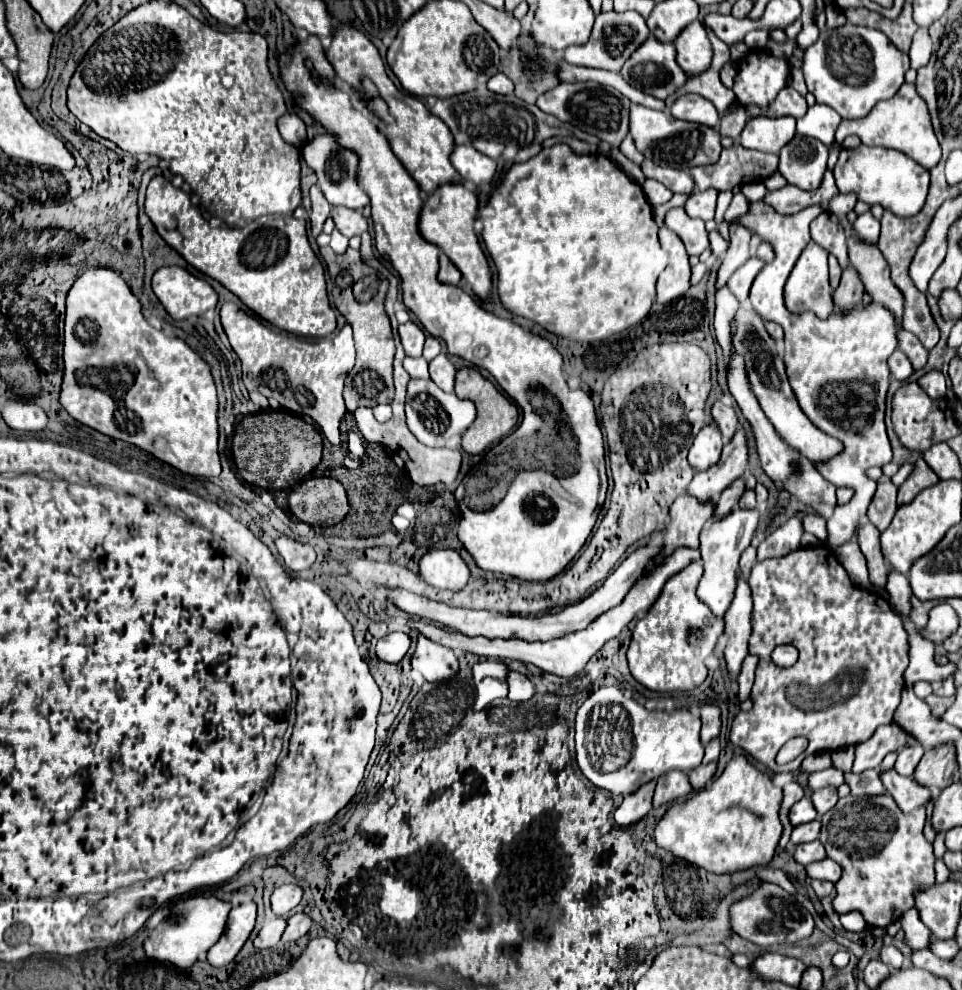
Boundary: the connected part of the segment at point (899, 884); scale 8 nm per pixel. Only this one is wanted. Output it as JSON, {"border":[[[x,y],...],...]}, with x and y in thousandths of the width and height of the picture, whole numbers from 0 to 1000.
{"border":[[[924,802],[914,804],[880,804],[866,814],[856,826],[853,826],[853,853],[858,855],[858,861],[864,869],[874,873],[876,885],[868,893],[868,907],[866,907],[866,919],[870,923],[878,923],[885,919],[893,919],[903,935],[920,937],[926,931],[935,929],[939,921],[949,917],[949,901],[953,895],[968,895],[972,889],[970,873],[970,853],[959,844],[959,832],[962,832],[962,814],[955,814],[949,818],[949,822],[939,822],[935,814],[924,806]]]}

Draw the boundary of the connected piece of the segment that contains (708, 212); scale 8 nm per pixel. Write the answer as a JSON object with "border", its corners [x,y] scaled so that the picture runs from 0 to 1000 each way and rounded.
{"border":[[[733,192],[733,194],[722,194],[720,198],[714,200],[712,212],[720,220],[729,222],[741,222],[743,218],[743,206],[745,206],[745,192]]]}

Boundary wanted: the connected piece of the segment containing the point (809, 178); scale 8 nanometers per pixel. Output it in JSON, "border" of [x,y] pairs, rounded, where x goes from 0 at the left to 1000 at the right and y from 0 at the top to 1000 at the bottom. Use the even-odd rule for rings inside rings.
{"border":[[[826,135],[824,143],[810,154],[810,174],[820,186],[835,192],[849,192],[858,172],[860,147],[847,139]]]}

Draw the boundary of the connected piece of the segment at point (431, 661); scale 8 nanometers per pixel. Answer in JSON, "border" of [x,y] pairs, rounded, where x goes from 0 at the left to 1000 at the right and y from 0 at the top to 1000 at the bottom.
{"border":[[[433,642],[433,655],[429,659],[427,673],[436,677],[444,689],[460,689],[473,683],[475,663],[469,655],[456,653],[442,642]]]}

